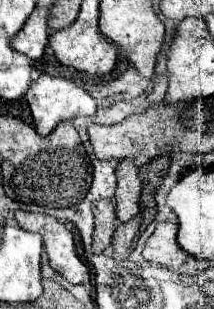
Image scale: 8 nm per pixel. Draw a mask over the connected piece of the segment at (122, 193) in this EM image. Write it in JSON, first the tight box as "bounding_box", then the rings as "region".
{"bounding_box":[115,159,141,221],"region":[[[123,159],[117,165],[117,191],[115,191],[115,211],[119,221],[129,221],[139,213],[139,197],[141,197],[141,179],[137,175],[137,167],[131,159]]]}

